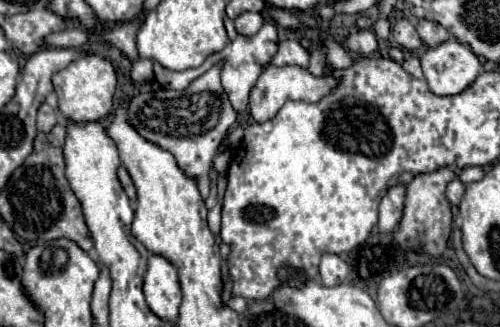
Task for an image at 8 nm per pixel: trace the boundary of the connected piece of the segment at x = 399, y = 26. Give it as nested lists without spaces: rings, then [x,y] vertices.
[[[400,19],[394,23],[394,29],[392,29],[392,35],[394,35],[394,41],[404,47],[406,51],[414,51],[422,45],[422,39],[418,37],[414,25],[408,21],[408,19]]]

